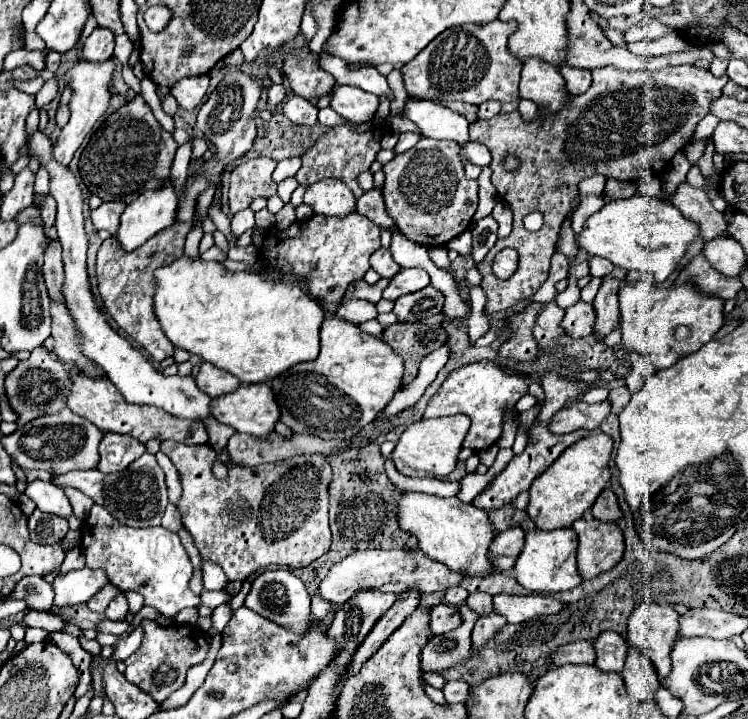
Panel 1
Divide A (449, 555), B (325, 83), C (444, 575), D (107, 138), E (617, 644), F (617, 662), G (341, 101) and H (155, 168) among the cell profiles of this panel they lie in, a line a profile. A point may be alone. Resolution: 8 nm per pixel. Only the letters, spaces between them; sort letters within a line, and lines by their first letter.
A
B
C
D H
E F
G

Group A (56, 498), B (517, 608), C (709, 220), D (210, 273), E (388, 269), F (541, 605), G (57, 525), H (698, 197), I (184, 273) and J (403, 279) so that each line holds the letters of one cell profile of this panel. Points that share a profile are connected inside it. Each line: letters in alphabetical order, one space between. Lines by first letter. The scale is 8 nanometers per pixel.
A
B F
C H
D I
E
G
J

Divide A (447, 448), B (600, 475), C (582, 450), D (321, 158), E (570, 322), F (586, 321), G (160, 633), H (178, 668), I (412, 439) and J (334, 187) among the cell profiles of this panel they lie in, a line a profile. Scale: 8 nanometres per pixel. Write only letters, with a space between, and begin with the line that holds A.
A I
B C
D
E F
G H
J

